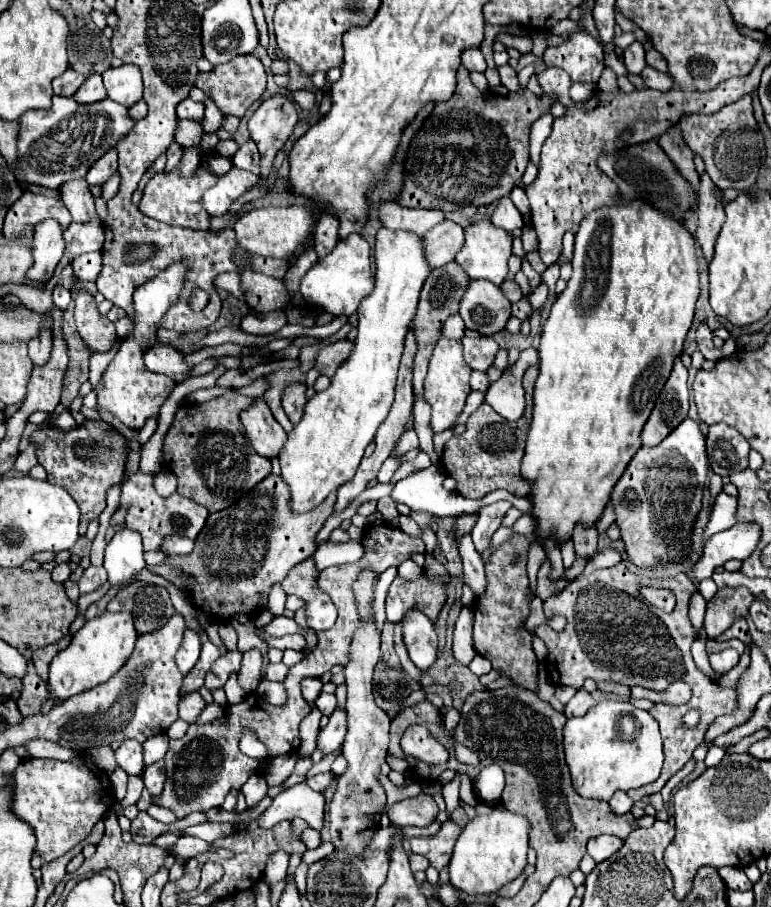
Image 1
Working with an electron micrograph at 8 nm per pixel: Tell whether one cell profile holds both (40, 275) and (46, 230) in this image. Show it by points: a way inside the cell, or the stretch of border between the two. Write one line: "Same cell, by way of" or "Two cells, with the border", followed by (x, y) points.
Same cell, by way of (43, 253)

